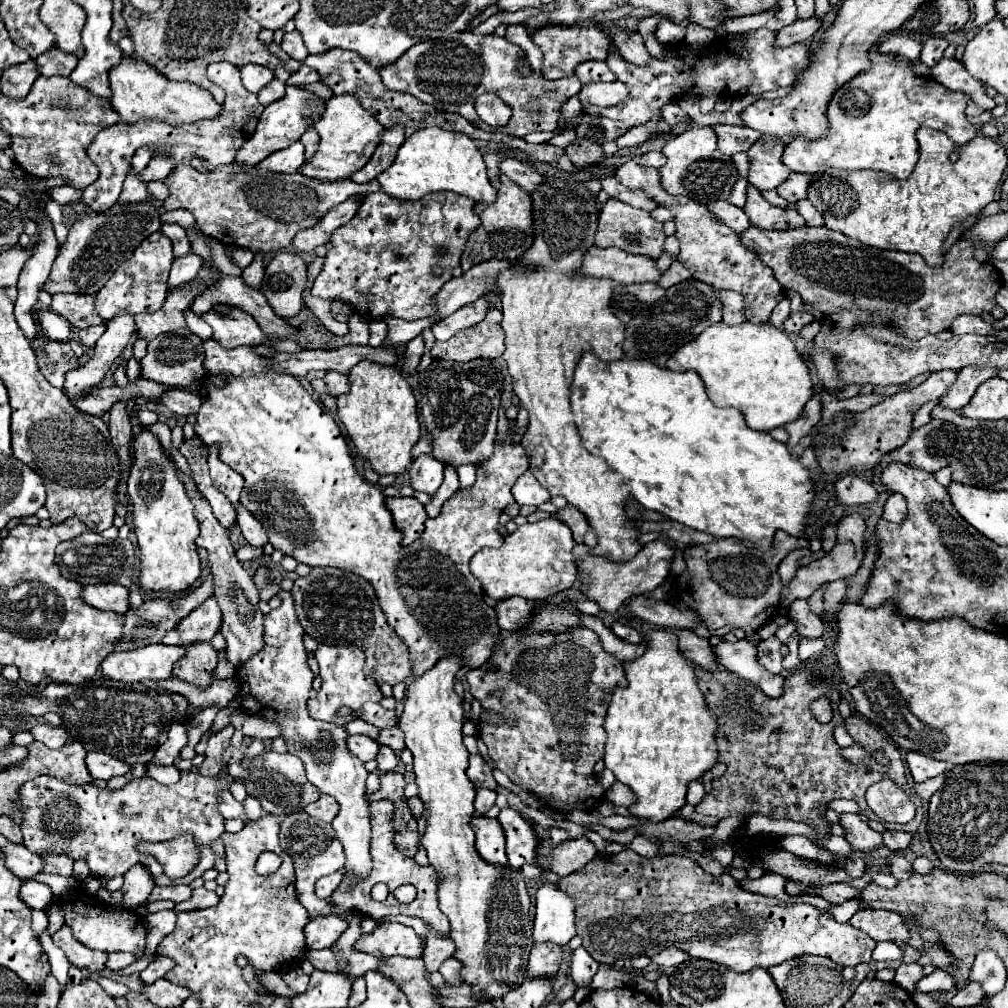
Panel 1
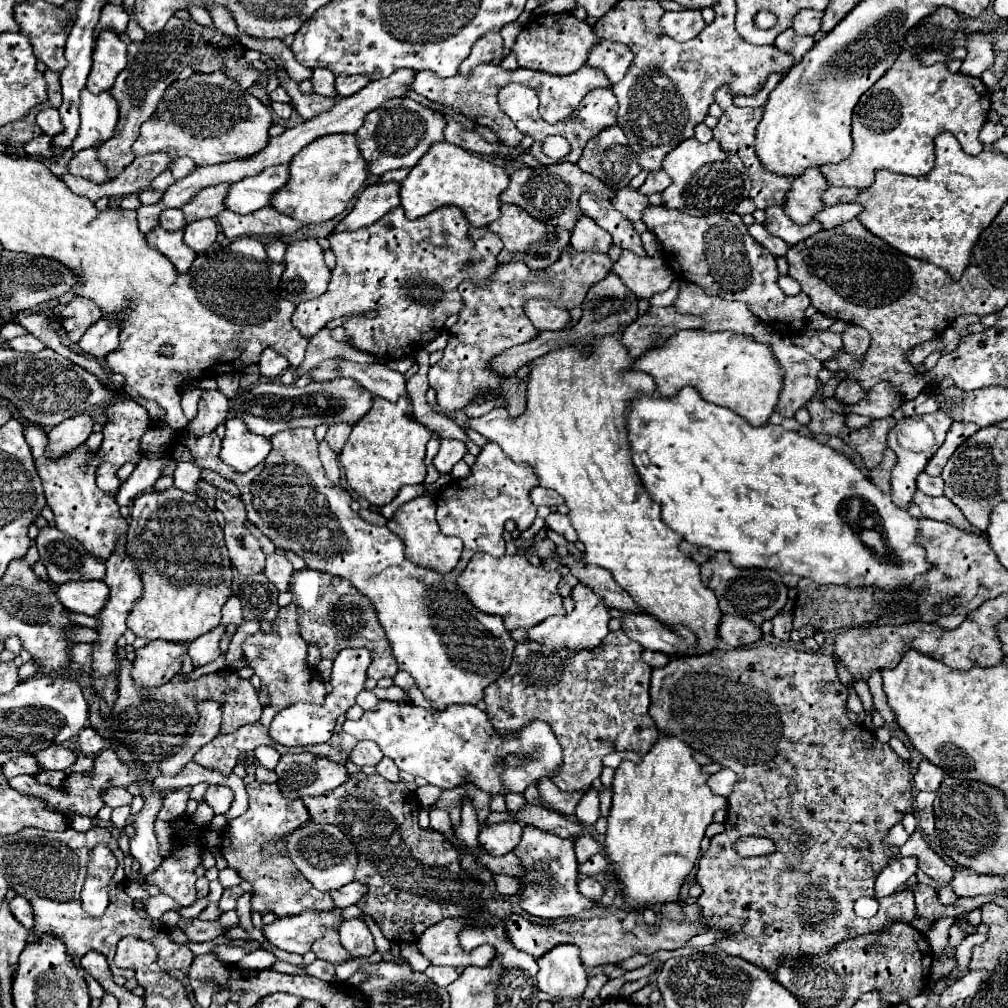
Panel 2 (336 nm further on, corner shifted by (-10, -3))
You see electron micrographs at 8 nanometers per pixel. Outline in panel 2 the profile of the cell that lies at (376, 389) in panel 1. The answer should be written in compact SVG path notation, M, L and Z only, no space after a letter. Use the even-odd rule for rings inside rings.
M376 397L372 409L354 425L346 447L340 453L340 463L346 471L348 485L376 507L388 505L404 485L420 485L426 477L426 443L432 433L418 421L406 415L408 401L402 397L396 403Z

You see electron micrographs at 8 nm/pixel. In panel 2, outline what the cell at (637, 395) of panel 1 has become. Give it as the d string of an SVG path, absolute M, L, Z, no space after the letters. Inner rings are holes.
M684 387L676 397L638 397L632 403L630 413L626 415L628 421L628 439L632 443L632 459L634 465L640 473L640 479L648 493L662 501L662 521L676 533L680 533L688 543L698 545L698 547L708 547L712 551L726 551L732 559L732 565L736 567L762 567L762 569L776 569L778 573L792 573L798 577L810 577L816 585L844 585L850 589L856 587L874 587L878 591L886 593L896 593L912 587L912 581L916 575L928 573L928 567L932 567L926 561L924 547L916 541L920 527L916 525L918 517L910 515L910 509L900 509L898 505L892 503L890 493L880 493L876 485L842 453L830 449L824 443L818 443L812 437L802 437L794 431L786 431L780 425L762 425L762 427L752 427L748 421L744 421L740 415L726 407L716 407L708 401L704 401L694 387ZM864 529L874 529L880 531L884 537L884 545L888 549L886 557L876 557L876 553L866 547L860 541L860 533Z

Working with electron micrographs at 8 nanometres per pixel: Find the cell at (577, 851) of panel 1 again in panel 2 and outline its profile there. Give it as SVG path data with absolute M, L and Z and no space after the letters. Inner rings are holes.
M480 849L480 853L476 853L476 859L480 861L480 865L484 865L490 873L504 873L504 875L514 875L514 877L522 877L524 869L518 865L518 857L514 853L506 853L502 857L494 857L490 853L484 853L484 849Z

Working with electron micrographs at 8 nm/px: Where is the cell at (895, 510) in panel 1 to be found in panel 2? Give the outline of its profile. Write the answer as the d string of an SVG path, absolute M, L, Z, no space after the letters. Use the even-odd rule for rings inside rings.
M922 491L914 493L914 503L920 507L922 515L934 521L946 521L948 525L956 525L964 531L974 531L974 527L968 523L968 519L960 513L960 509L948 499L948 497L928 497Z

